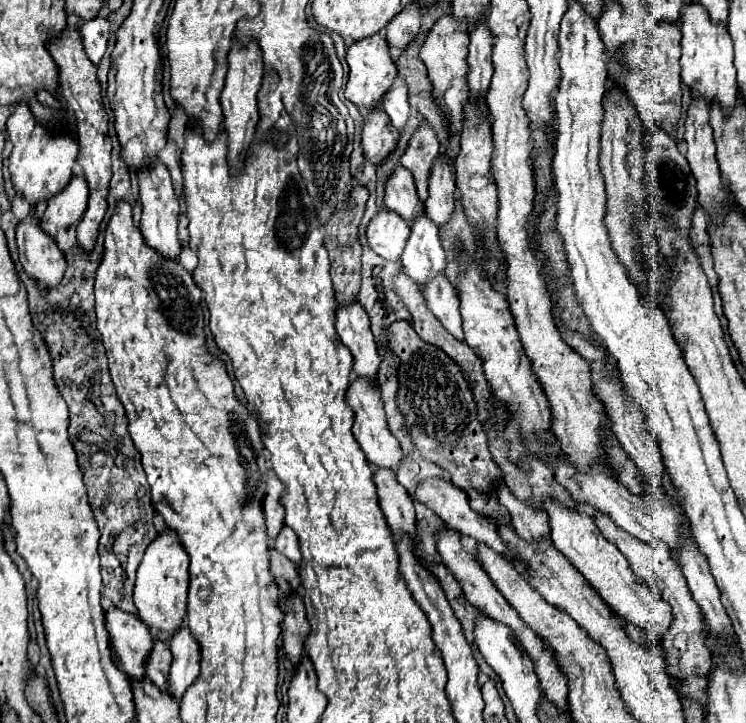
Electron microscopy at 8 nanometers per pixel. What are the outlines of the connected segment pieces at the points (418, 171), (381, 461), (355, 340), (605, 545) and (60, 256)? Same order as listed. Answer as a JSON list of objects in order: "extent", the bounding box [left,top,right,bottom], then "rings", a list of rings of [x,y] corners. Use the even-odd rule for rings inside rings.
[{"extent":[400,125,440,201],"rings":[[[420,125],[412,135],[406,153],[400,157],[400,163],[414,175],[420,201],[428,197],[428,179],[432,171],[432,161],[440,151],[440,143],[428,125]]]},{"extent":[348,379,402,471],"rings":[[[356,379],[350,385],[350,389],[348,389],[348,403],[352,405],[352,409],[356,413],[356,421],[354,421],[352,433],[354,433],[360,449],[364,451],[366,461],[370,465],[374,465],[376,469],[392,469],[392,471],[398,471],[400,459],[402,459],[402,449],[400,449],[398,439],[388,431],[386,415],[384,415],[384,405],[382,405],[382,399],[380,399],[380,391],[378,391],[376,379],[374,381]]]},{"extent":[336,301,380,379],"rings":[[[354,301],[350,307],[338,307],[336,331],[354,357],[354,373],[358,377],[374,379],[380,365],[380,355],[376,351],[374,335],[370,331],[368,313],[358,301]]]},{"extent":[546,501,672,645],"rings":[[[548,501],[546,511],[550,517],[554,547],[584,575],[588,585],[602,597],[602,601],[606,601],[606,605],[610,605],[610,609],[618,617],[638,627],[648,637],[648,641],[660,645],[664,633],[668,631],[668,625],[672,623],[670,605],[664,603],[662,597],[656,591],[652,591],[644,579],[632,573],[626,557],[596,529],[592,515],[566,509],[556,501]]]},{"extent":[16,213,66,287],"rings":[[[34,213],[16,225],[16,243],[20,263],[28,277],[34,281],[44,281],[46,287],[60,283],[66,271],[64,253],[58,249],[56,241],[40,229],[40,221]]]}]

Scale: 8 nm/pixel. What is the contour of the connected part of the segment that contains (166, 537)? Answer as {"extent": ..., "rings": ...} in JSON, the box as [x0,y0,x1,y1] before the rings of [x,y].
{"extent":[134,529,188,633],"rings":[[[164,529],[156,535],[156,539],[148,545],[144,559],[138,567],[138,577],[134,585],[134,605],[138,609],[138,617],[152,629],[174,633],[180,629],[186,615],[186,599],[188,599],[188,553],[180,545],[174,529]]]}

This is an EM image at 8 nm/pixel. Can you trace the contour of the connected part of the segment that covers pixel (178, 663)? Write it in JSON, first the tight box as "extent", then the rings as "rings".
{"extent":[170,627,200,699],"rings":[[[184,627],[176,637],[170,637],[170,651],[174,655],[170,667],[170,695],[180,699],[188,685],[192,685],[200,671],[200,645],[190,635],[190,629]]]}

